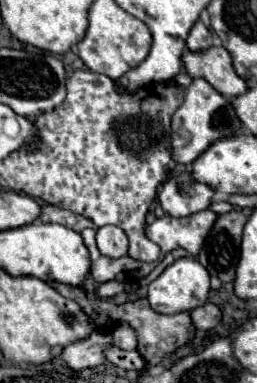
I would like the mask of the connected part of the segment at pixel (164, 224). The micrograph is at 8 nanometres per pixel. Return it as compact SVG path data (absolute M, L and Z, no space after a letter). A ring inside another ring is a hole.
M202 210L186 218L162 216L146 228L146 236L160 246L164 256L174 248L184 248L196 256L214 220L216 214L212 210Z

